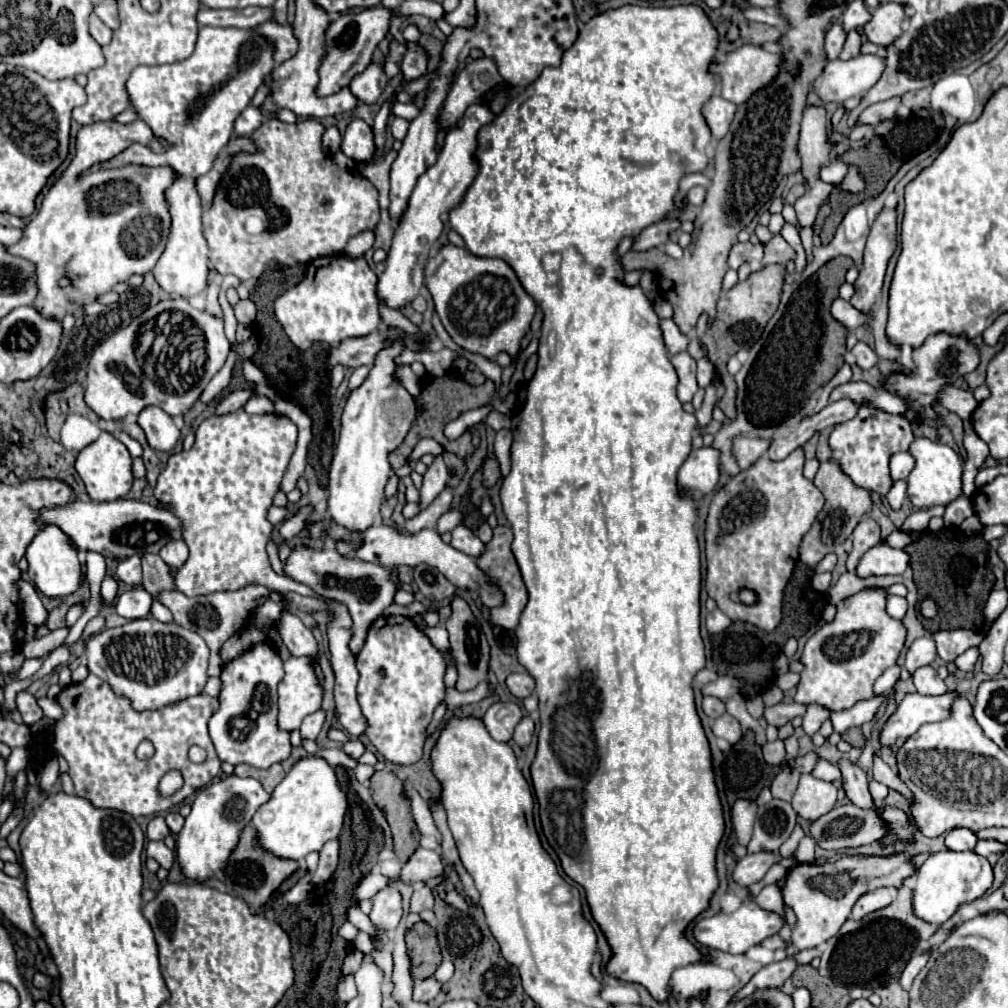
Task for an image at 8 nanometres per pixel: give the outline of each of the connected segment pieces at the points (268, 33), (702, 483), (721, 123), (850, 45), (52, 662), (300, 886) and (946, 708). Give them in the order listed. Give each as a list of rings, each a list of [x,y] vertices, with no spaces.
[[[264,22],[256,28],[262,36],[266,36],[274,44],[274,60],[286,62],[298,52],[298,38],[294,36],[294,28],[290,24],[278,24],[278,22]]]
[[[712,446],[692,450],[678,470],[678,484],[682,492],[700,498],[706,492],[714,490],[720,476],[718,466],[720,466],[720,450]]]
[[[714,94],[706,104],[704,104],[704,118],[712,130],[712,136],[716,140],[724,138],[724,134],[728,132],[730,124],[732,124],[732,118],[736,114],[738,106],[734,102],[728,102],[724,100],[722,96]]]
[[[850,30],[848,32],[848,38],[846,38],[846,44],[844,44],[844,50],[840,54],[840,58],[848,60],[848,58],[854,58],[860,54],[860,48],[862,48],[862,34],[858,30]]]
[[[60,646],[58,650],[54,650],[54,652],[46,658],[44,666],[42,666],[42,668],[40,668],[40,672],[38,672],[38,674],[34,674],[34,676],[38,676],[38,678],[40,678],[40,676],[44,676],[44,674],[50,674],[58,664],[64,664],[64,662],[68,660],[68,654],[70,654],[70,652],[68,652],[68,648],[66,648],[66,646]]]
[[[300,880],[298,884],[294,884],[294,886],[284,894],[284,898],[286,898],[286,902],[288,902],[288,904],[300,904],[300,900],[304,900],[304,898],[306,898],[308,890],[310,890],[308,880]]]
[[[948,690],[938,696],[924,696],[918,692],[906,694],[880,732],[880,742],[892,746],[900,738],[910,738],[926,722],[946,720],[952,714],[956,698],[960,698],[956,690]]]

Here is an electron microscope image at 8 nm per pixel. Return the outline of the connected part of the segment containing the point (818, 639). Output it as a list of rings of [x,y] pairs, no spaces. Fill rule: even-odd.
[[[868,588],[836,604],[834,620],[826,622],[806,642],[796,702],[816,702],[828,710],[848,710],[856,702],[876,696],[874,682],[886,668],[896,664],[906,640],[906,626],[902,620],[888,616],[886,600],[888,592],[884,588]]]

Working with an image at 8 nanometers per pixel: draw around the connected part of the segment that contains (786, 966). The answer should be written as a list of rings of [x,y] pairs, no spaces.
[[[786,956],[782,962],[772,962],[768,966],[764,966],[738,994],[736,998],[744,998],[748,994],[752,994],[756,988],[764,988],[764,986],[782,986],[798,968],[798,962],[794,956]]]

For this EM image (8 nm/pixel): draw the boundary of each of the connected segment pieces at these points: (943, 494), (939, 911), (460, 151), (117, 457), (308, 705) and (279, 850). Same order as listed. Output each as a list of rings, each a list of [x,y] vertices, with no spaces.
[[[918,436],[910,446],[910,454],[916,458],[916,466],[908,476],[908,498],[916,508],[930,508],[930,506],[938,506],[938,504],[948,506],[950,502],[954,502],[956,498],[962,496],[962,460],[950,446],[928,440],[924,436]]]
[[[942,850],[930,854],[930,858],[918,868],[918,880],[912,898],[916,916],[940,926],[954,916],[958,906],[982,898],[986,890],[992,886],[992,882],[994,882],[992,864],[988,862],[988,858],[978,856],[974,850],[966,850],[966,852]]]
[[[502,84],[494,90],[490,90],[484,96],[484,102],[476,102],[472,106],[466,108],[462,120],[446,134],[444,146],[438,152],[438,160],[436,164],[432,164],[420,178],[418,184],[408,200],[408,208],[406,212],[400,216],[398,228],[394,232],[392,238],[392,246],[390,246],[390,260],[386,258],[386,270],[382,272],[382,276],[378,278],[378,300],[380,304],[392,308],[392,310],[402,310],[406,304],[410,304],[418,294],[420,288],[424,286],[424,264],[430,258],[430,250],[436,246],[440,234],[442,234],[442,212],[450,212],[452,208],[456,208],[468,186],[472,184],[474,176],[478,174],[478,160],[476,160],[476,148],[478,148],[478,132],[480,128],[484,128],[486,124],[490,124],[496,114],[490,108],[490,102],[494,100],[498,90],[508,88],[510,98],[516,94],[514,86],[510,84]]]
[[[102,432],[98,440],[94,440],[92,444],[88,444],[78,452],[76,472],[86,484],[86,492],[92,500],[98,500],[98,502],[118,500],[118,498],[124,498],[132,486],[132,456],[120,440],[116,440],[110,432]]]
[[[290,656],[284,662],[286,676],[278,686],[278,726],[282,730],[296,730],[300,728],[302,720],[316,712],[324,698],[324,686],[312,666],[312,660],[302,656]]]
[[[322,756],[298,760],[286,778],[274,788],[270,800],[258,808],[252,824],[264,850],[292,860],[304,860],[308,852],[320,850],[328,840],[338,838],[344,822],[348,800],[338,784],[336,770]]]

